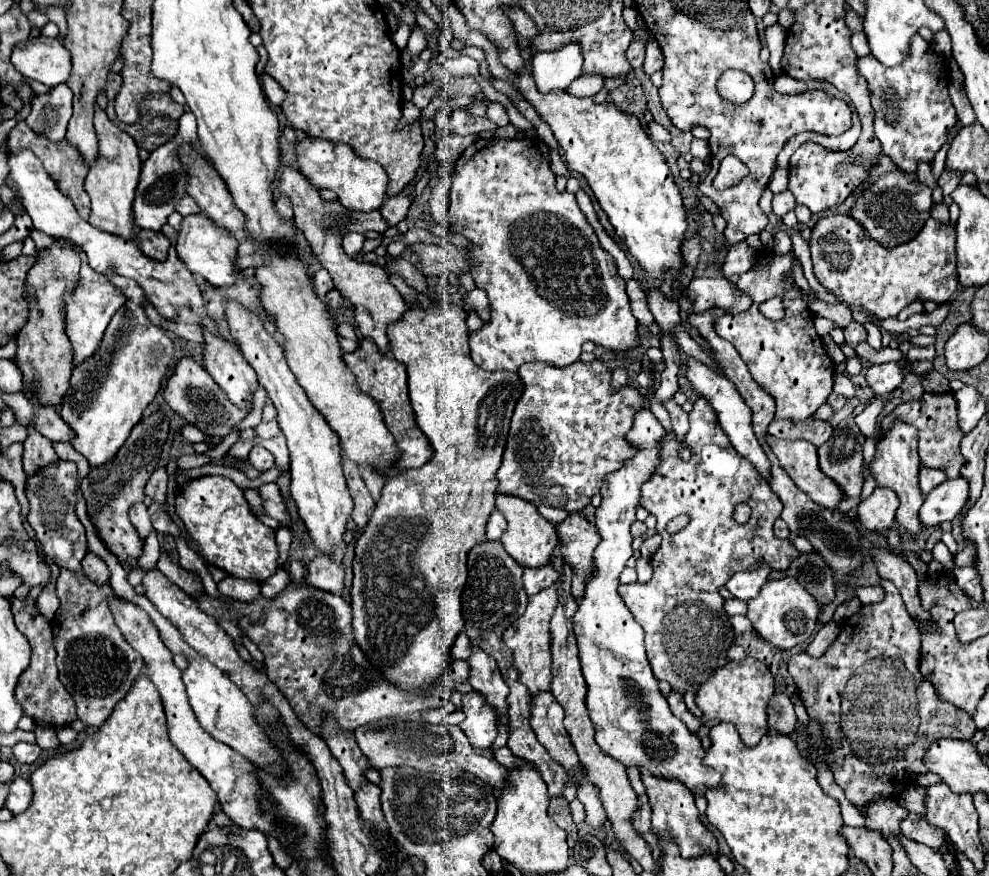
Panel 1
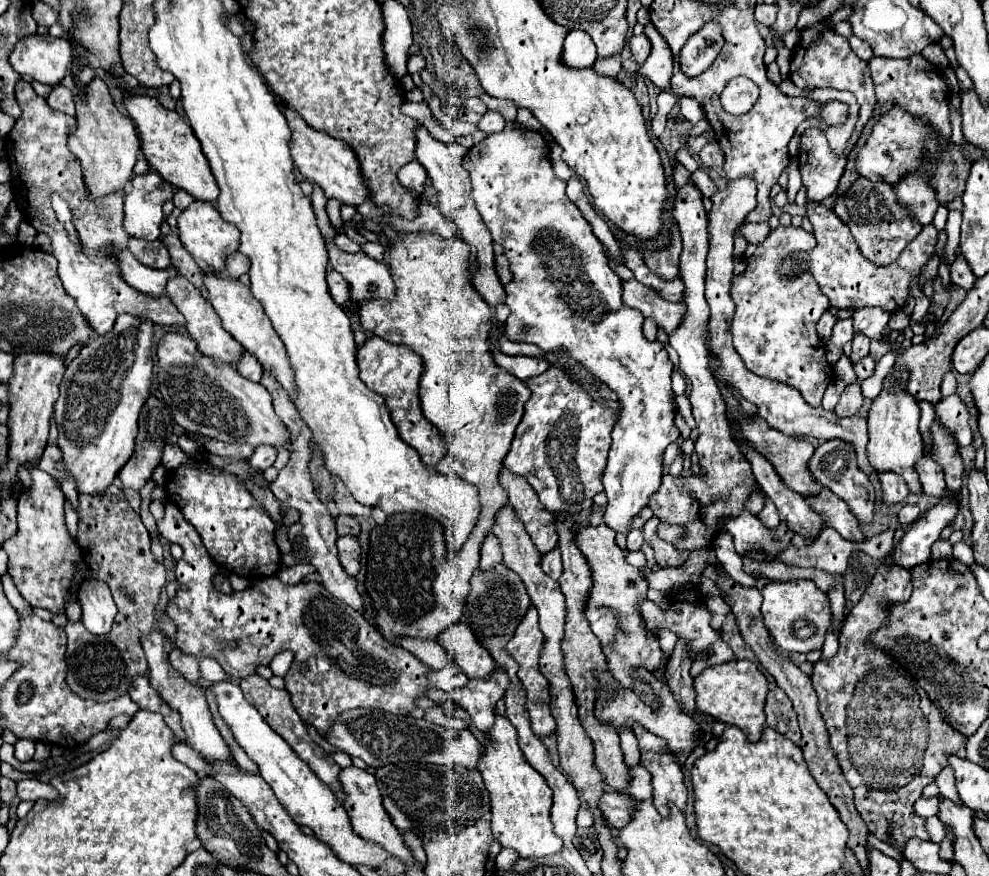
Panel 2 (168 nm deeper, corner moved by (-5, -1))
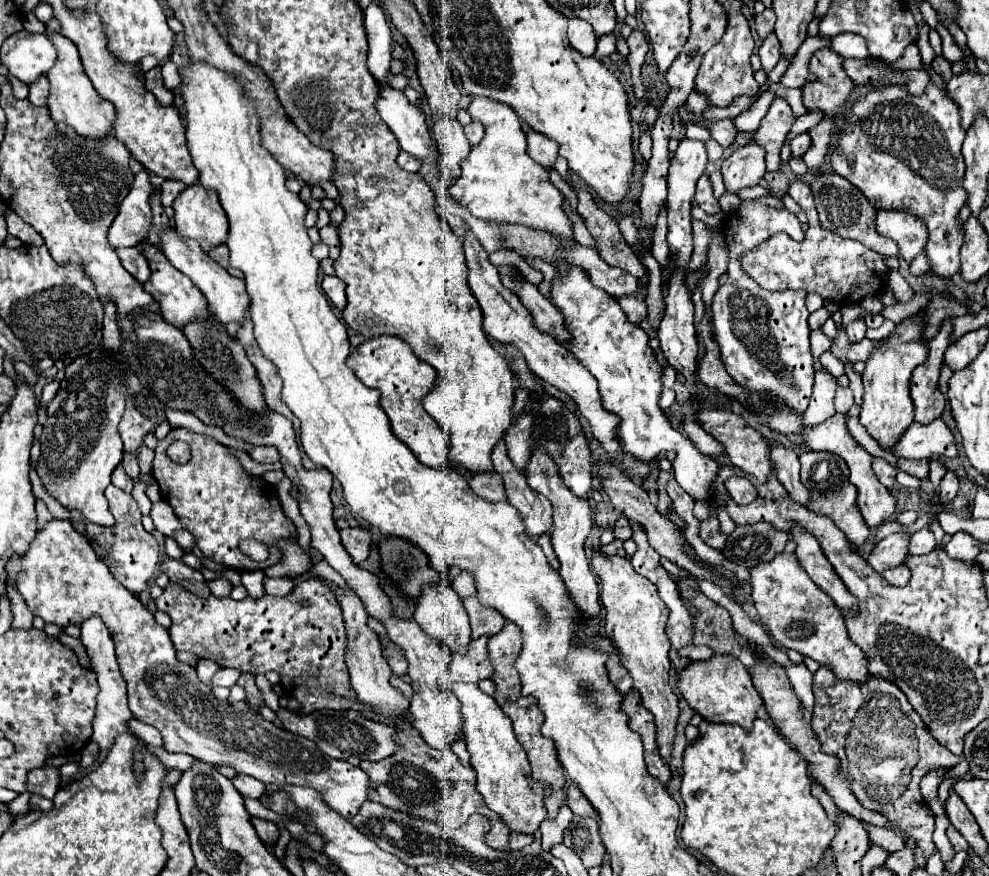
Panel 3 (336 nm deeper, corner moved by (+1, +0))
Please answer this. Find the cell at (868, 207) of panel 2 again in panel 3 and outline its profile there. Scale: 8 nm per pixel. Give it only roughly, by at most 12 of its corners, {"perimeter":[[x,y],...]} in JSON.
{"perimeter":[[839,174],[811,182],[821,226],[897,256],[877,208]]}

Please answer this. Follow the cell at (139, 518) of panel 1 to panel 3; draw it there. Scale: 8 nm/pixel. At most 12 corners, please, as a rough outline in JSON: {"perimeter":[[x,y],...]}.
{"perimeter":[[119,466],[111,480],[117,488],[131,494],[133,480]]}

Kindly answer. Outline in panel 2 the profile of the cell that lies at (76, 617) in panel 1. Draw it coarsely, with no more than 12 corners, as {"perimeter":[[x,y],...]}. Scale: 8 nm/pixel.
{"perimeter":[[117,479],[79,495],[77,543],[119,611],[67,623],[67,683],[103,703],[147,671],[165,567]]}

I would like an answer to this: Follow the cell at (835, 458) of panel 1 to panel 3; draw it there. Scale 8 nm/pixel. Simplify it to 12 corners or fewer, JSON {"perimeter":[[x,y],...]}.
{"perimeter":[[803,452],[807,508],[829,516],[861,546],[869,528],[847,464],[837,454]]}

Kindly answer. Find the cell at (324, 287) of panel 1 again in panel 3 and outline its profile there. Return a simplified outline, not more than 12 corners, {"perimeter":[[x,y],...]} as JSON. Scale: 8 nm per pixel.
{"perimeter":[[323,276],[321,288],[339,310],[347,306],[345,282]]}

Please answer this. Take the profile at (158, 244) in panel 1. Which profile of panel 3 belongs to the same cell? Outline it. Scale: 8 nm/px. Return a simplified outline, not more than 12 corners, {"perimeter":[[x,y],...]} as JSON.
{"perimeter":[[117,248],[117,256],[139,282],[149,280],[141,248]]}

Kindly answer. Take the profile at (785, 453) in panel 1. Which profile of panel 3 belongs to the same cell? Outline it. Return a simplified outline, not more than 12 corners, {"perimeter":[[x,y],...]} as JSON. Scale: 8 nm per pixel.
{"perimeter":[[717,408],[697,420],[735,466],[767,482],[771,444],[743,416]]}

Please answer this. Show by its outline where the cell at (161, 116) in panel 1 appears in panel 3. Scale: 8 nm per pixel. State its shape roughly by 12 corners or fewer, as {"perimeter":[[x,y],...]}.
{"perimeter":[[161,66],[145,74],[145,88],[161,100],[173,102],[173,92],[165,90],[161,80]]}

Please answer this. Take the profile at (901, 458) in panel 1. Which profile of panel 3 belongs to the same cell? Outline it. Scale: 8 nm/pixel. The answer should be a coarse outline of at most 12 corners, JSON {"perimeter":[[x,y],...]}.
{"perimeter":[[923,318],[897,324],[863,372],[861,426],[891,450],[913,424]]}

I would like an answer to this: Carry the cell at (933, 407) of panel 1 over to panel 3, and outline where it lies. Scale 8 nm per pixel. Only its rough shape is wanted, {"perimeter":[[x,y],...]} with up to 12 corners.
{"perimeter":[[949,470],[941,480],[941,500],[953,500],[959,478]]}

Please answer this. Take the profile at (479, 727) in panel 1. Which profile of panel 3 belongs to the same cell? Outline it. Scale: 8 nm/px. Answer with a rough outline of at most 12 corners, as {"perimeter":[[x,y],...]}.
{"perimeter":[[487,640],[469,644],[465,656],[453,654],[447,682],[477,684],[493,676]]}

